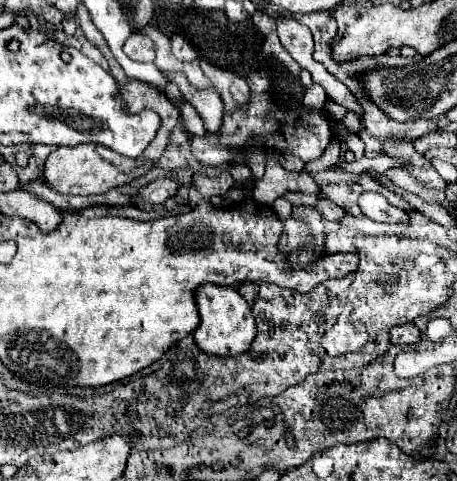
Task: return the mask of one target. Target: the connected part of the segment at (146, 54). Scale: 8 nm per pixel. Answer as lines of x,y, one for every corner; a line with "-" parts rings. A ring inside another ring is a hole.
131,32
131,36
127,38
123,52
137,62
147,62
155,58
155,44
149,40
149,36
143,36
141,32

